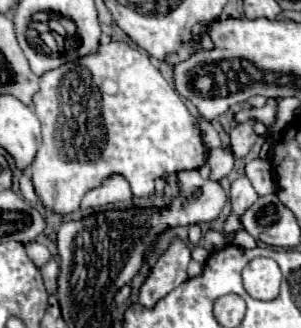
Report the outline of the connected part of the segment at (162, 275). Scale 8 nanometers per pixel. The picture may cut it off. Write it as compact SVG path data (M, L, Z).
M173 237L165 253L159 255L149 277L139 289L139 303L153 307L163 295L179 287L187 279L187 265L191 261L191 249L181 237Z

